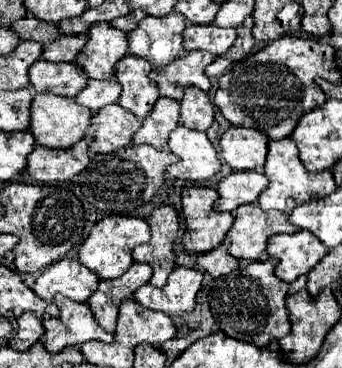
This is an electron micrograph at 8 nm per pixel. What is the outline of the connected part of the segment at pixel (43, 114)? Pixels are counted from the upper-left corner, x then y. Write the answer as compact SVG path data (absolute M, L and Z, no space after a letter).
M52 92L48 94L36 94L32 98L32 106L30 106L30 134L34 136L36 144L52 148L52 150L68 150L70 146L74 146L78 140L84 138L86 128L90 126L90 118L92 114L72 102L74 98L64 98L64 96L56 96Z

